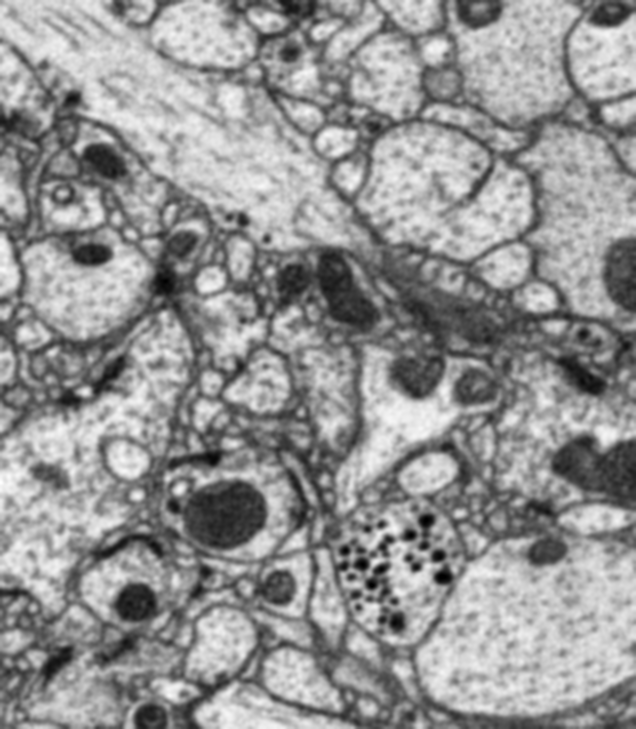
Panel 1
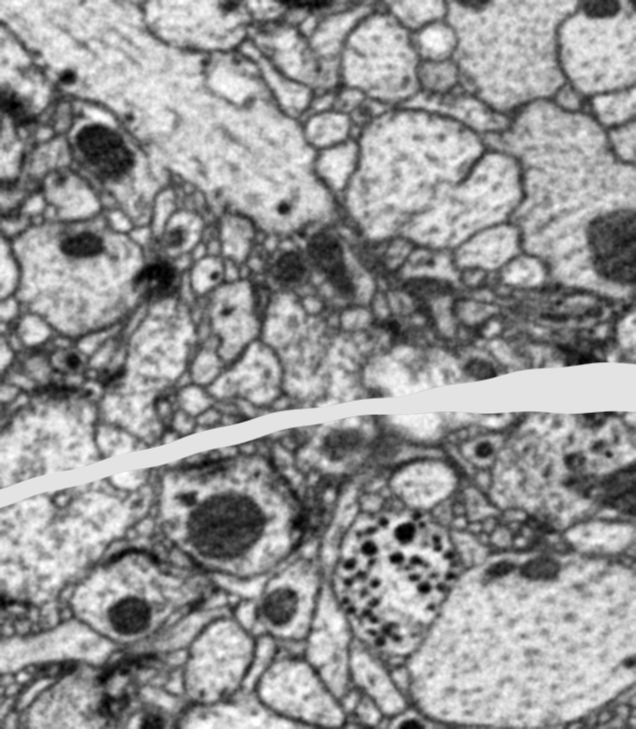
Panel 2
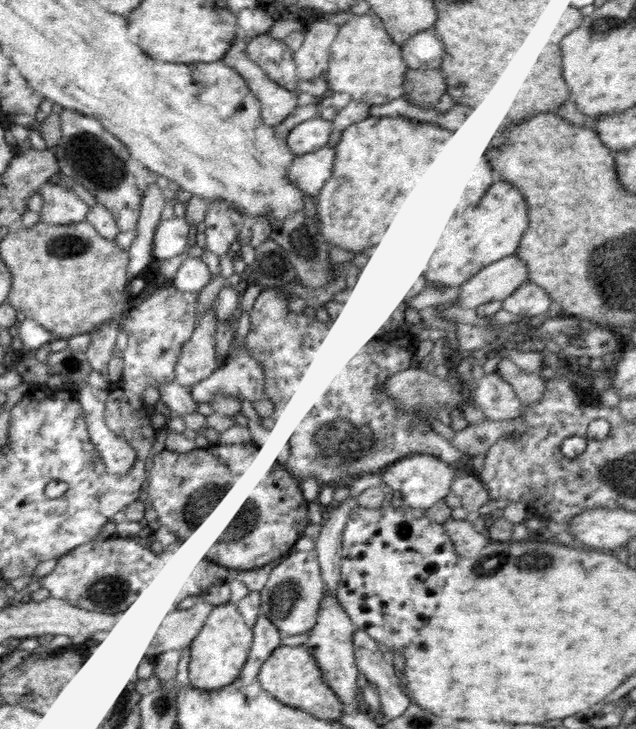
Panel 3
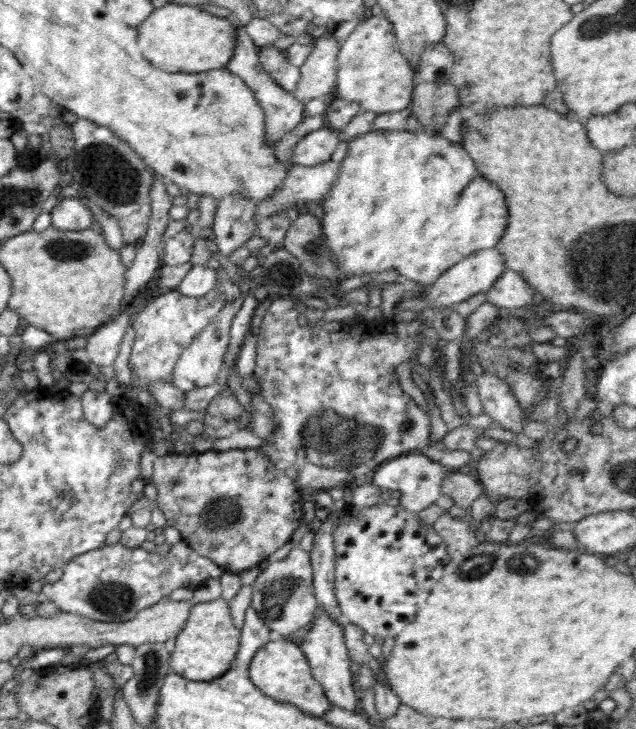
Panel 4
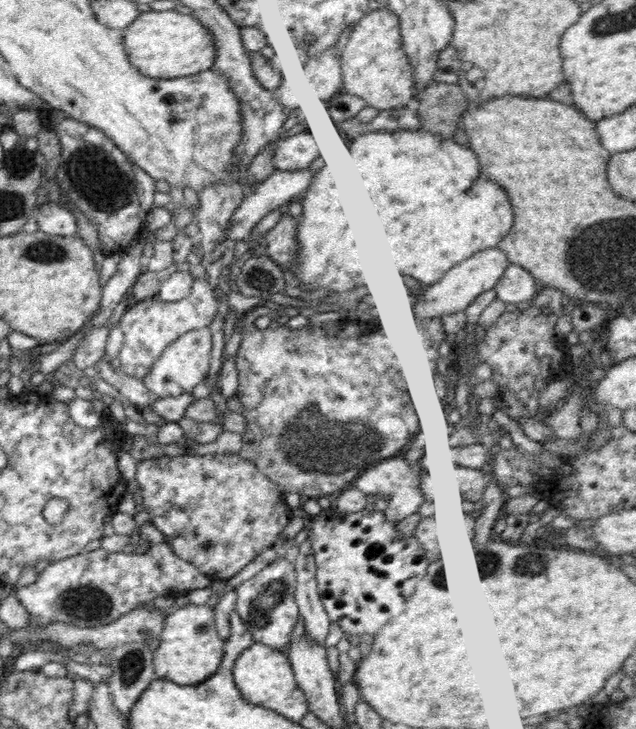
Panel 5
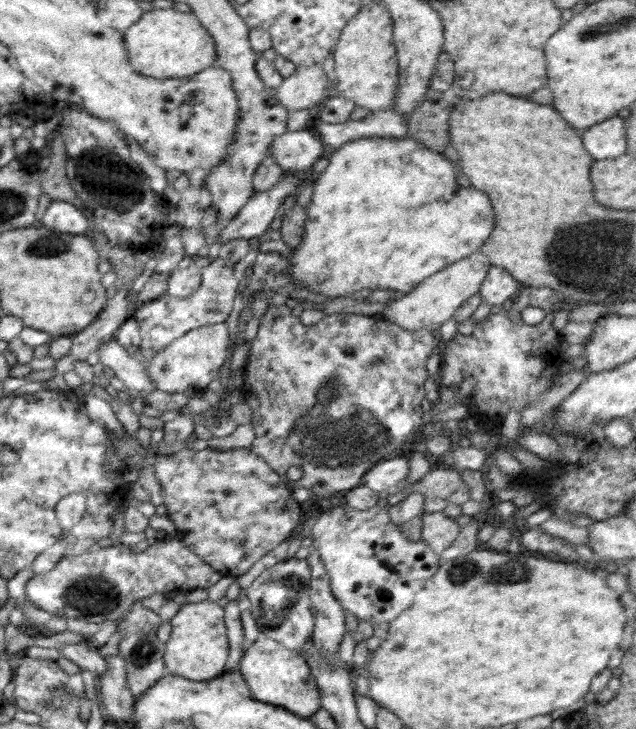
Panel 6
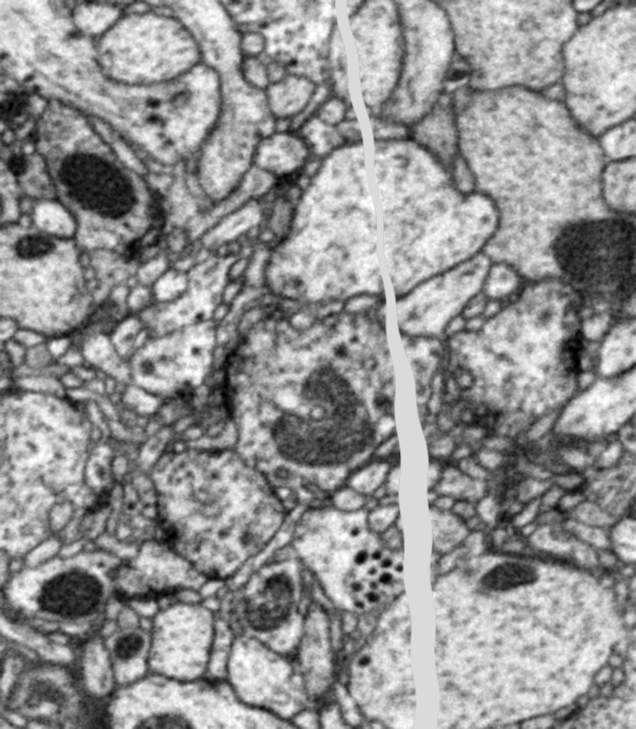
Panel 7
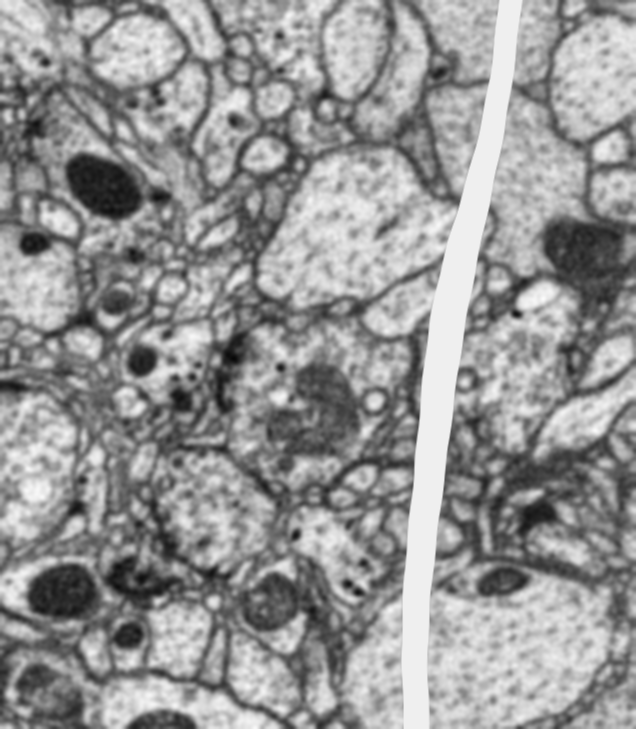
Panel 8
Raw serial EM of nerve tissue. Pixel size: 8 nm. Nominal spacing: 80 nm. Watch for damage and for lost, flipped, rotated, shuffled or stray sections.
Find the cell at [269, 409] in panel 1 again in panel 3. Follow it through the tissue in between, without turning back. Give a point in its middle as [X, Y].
[242, 375]

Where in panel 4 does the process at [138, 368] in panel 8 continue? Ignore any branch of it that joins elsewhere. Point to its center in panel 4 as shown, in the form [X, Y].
[199, 365]

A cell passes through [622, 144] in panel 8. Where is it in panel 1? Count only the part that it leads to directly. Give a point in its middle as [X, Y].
[621, 113]

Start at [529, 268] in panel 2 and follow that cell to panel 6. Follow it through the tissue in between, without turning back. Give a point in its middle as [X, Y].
[499, 287]

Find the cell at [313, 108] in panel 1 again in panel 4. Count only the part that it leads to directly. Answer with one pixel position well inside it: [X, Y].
[283, 111]

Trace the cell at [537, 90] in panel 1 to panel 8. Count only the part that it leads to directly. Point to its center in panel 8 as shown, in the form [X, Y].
[481, 12]

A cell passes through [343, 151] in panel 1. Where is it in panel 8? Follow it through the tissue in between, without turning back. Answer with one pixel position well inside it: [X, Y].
[268, 155]

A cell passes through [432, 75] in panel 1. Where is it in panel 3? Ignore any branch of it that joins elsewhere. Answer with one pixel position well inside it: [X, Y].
[424, 87]

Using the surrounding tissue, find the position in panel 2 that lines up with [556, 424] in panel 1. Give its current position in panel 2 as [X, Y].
[559, 443]

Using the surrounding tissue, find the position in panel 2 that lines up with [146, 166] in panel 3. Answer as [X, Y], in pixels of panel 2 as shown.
[156, 159]

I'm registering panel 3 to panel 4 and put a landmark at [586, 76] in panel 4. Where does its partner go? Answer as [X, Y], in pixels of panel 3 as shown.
[592, 80]

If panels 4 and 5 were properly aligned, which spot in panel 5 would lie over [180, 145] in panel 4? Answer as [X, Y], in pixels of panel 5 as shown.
[169, 149]

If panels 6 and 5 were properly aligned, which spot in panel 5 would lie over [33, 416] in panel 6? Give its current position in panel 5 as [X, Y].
[18, 421]

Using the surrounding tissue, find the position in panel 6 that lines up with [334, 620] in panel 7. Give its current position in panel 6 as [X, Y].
[346, 619]

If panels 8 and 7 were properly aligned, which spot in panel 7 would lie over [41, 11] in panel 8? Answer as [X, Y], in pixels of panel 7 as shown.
[38, 15]

